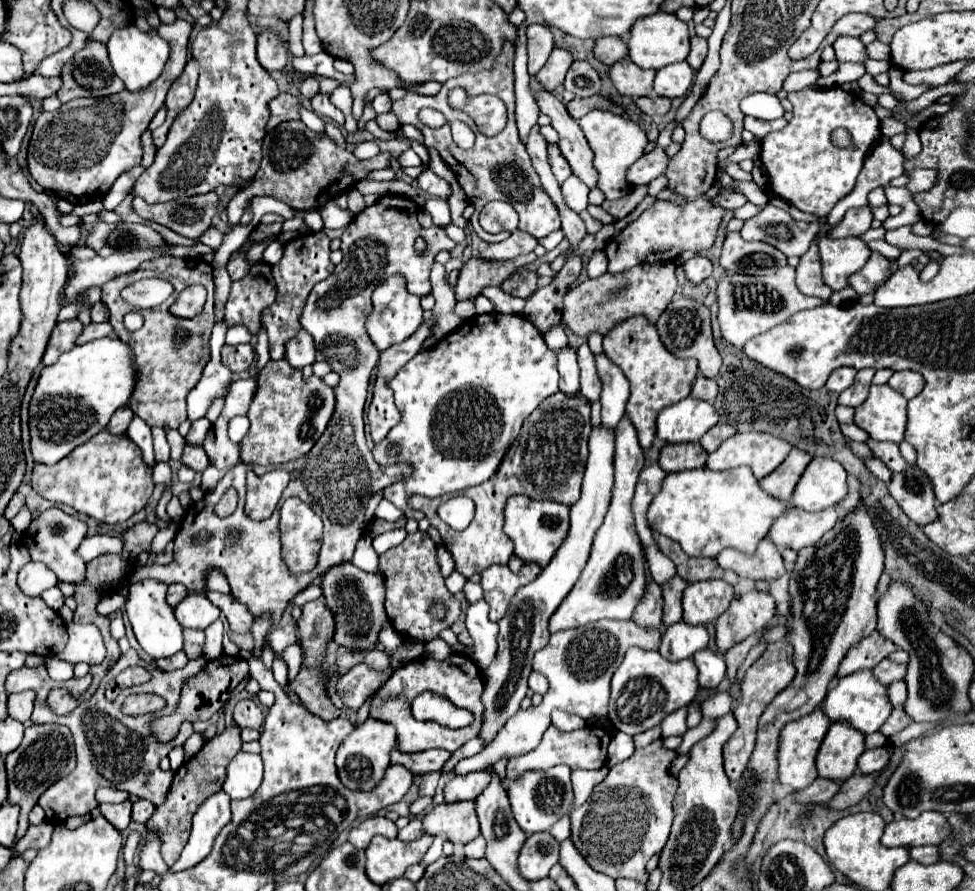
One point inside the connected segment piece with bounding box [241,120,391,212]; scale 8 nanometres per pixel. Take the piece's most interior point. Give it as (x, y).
(305, 169)

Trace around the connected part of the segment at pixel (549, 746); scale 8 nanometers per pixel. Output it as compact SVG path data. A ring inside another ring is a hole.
M549 726L543 734L541 744L521 756L513 756L507 764L507 778L509 780L517 780L519 776L523 776L529 770L549 770L555 764L567 764L571 770L577 768L585 768L585 770L595 770L601 768L607 760L607 746L609 746L611 736L605 730L599 728L581 728L577 732L561 732L553 726Z

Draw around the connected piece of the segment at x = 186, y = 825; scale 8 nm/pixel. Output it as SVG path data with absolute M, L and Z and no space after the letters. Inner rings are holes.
M237 724L227 726L221 734L217 734L211 742L207 742L195 758L191 758L189 762L185 762L173 778L171 784L171 792L165 800L165 804L157 806L153 816L147 820L147 830L153 830L159 834L161 840L161 856L165 860L167 866L173 866L179 860L179 854L183 850L183 846L189 840L189 832L191 832L191 820L199 808L199 804L203 804L209 796L213 796L213 792L221 792L223 788L223 780L225 780L225 772L227 772L227 764L229 760L235 756L235 752L241 748L241 736L239 736L239 728Z

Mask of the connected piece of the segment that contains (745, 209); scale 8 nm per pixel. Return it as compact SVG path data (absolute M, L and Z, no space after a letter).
M747 202L742 207L734 211L734 217L745 221L755 216L755 214L758 214L763 209L763 207L764 206L757 206Z

